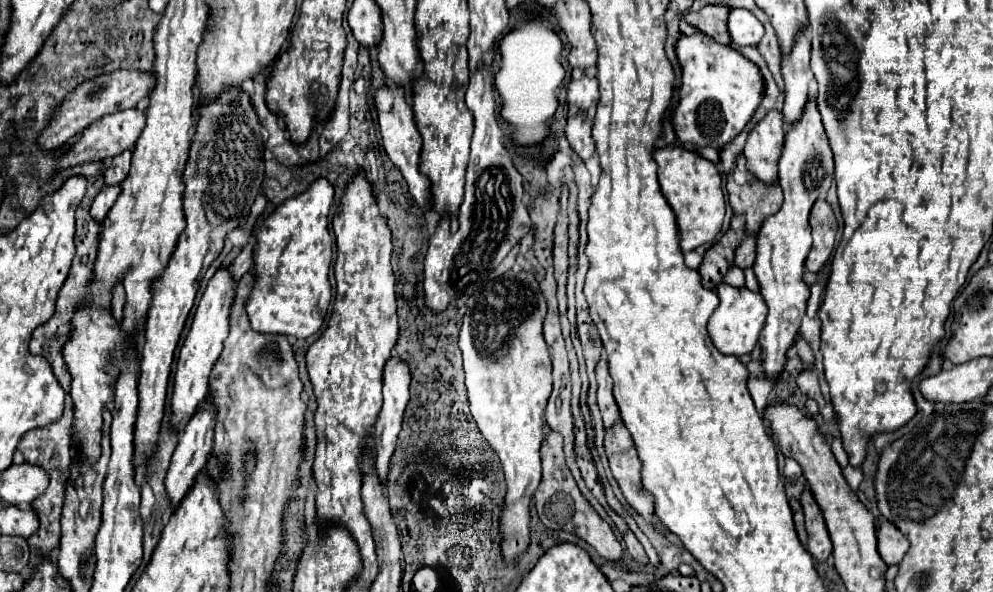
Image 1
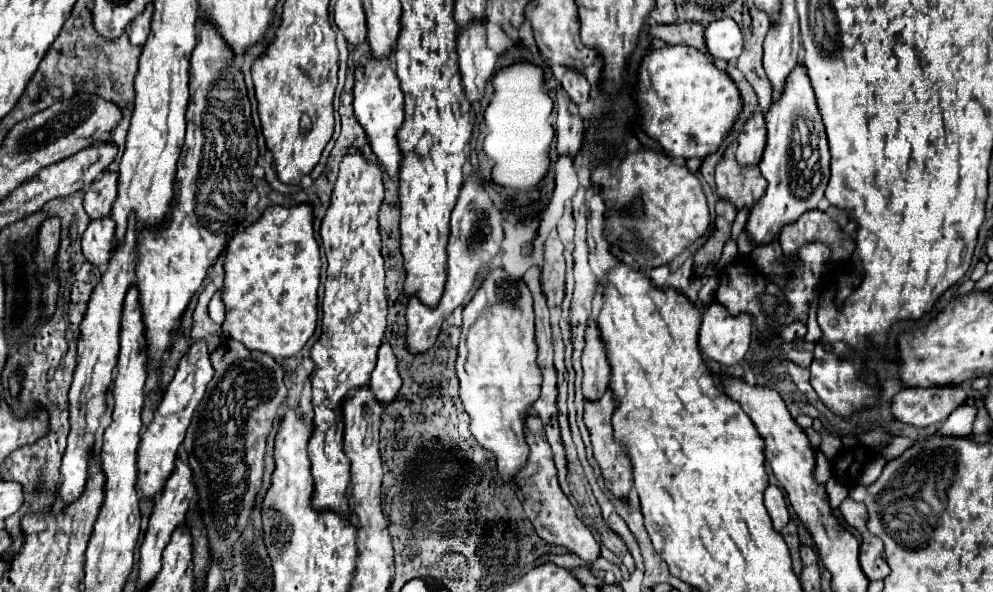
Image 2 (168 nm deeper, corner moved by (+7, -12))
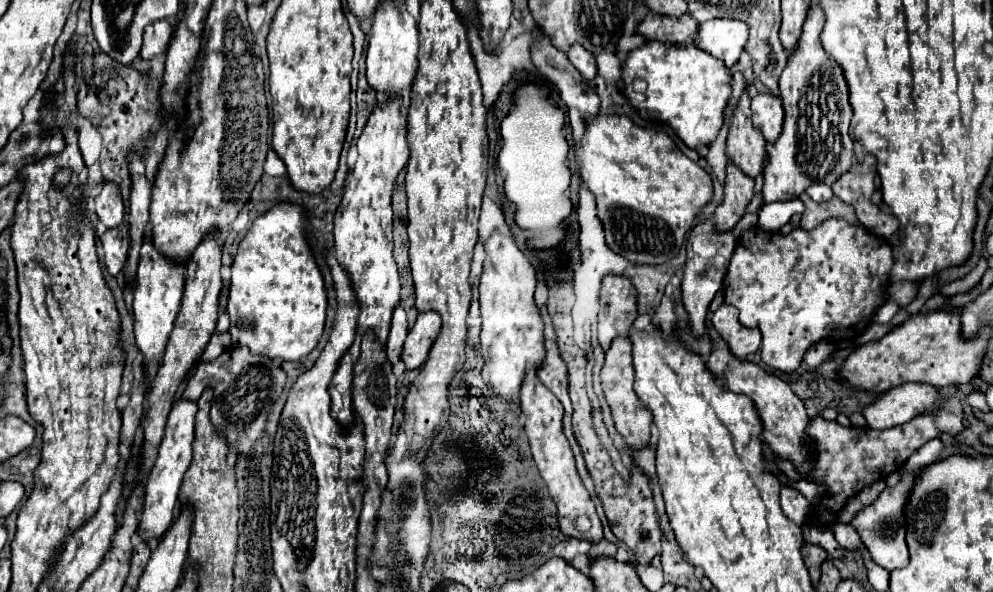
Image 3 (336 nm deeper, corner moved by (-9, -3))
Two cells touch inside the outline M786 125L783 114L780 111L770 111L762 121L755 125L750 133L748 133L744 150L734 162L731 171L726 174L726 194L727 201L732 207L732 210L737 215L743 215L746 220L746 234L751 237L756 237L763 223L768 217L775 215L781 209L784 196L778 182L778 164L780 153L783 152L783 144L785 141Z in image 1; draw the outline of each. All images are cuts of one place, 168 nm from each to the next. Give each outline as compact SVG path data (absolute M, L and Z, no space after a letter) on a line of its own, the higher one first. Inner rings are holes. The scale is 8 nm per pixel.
M774 110L748 133L742 152L746 169L765 184L778 182L778 164L786 130L782 112Z
M740 154L734 163L735 165L733 165L731 171L726 174L727 201L735 214L744 216L744 220L746 220L746 234L756 237L765 220L775 215L781 209L784 196L778 183L765 184L746 169L744 154Z

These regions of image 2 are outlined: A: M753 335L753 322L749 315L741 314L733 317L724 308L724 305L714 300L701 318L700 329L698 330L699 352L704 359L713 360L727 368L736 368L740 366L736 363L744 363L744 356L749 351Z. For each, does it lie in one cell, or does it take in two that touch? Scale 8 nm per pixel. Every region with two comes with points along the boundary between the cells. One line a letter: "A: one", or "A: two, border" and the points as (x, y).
A: one

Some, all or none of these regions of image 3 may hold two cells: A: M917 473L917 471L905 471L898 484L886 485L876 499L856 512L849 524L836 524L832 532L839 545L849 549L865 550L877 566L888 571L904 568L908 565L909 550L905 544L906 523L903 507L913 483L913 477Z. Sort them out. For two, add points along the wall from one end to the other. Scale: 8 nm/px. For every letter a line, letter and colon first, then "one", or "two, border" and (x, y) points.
A: two, border (849, 523), (859, 536), (864, 549)

